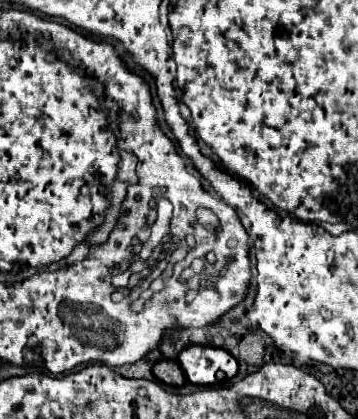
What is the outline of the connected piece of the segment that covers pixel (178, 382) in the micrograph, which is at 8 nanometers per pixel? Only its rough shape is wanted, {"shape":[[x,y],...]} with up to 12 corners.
{"shape":[[158,361],[152,373],[158,381],[182,387],[186,383],[178,361]]}

